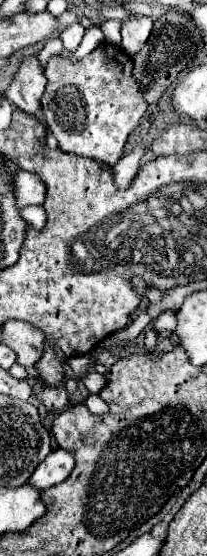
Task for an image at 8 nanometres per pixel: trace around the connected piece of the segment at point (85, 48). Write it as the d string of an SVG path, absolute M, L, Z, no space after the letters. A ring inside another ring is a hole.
M89 26L89 28L85 30L85 36L83 36L83 40L81 40L81 46L79 46L77 50L73 50L71 54L73 54L77 60L81 60L81 58L85 58L91 50L95 50L103 40L105 40L105 38L103 38L101 28L99 28L99 26Z

